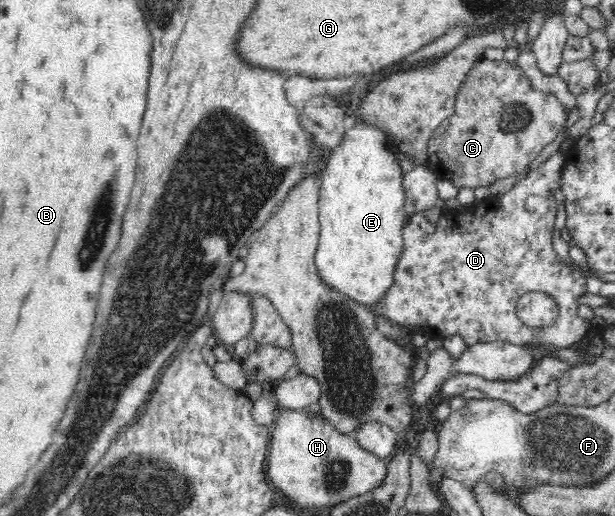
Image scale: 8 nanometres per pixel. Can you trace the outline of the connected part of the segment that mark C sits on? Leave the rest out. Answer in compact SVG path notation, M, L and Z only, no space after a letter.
M481 58L476 60L465 77L465 86L456 94L454 109L442 119L430 133L426 143L426 162L439 179L448 179L458 188L466 186L488 186L498 178L525 173L544 147L556 141L568 114L556 93L544 92L544 89L532 89L532 81L519 66L501 61Z

